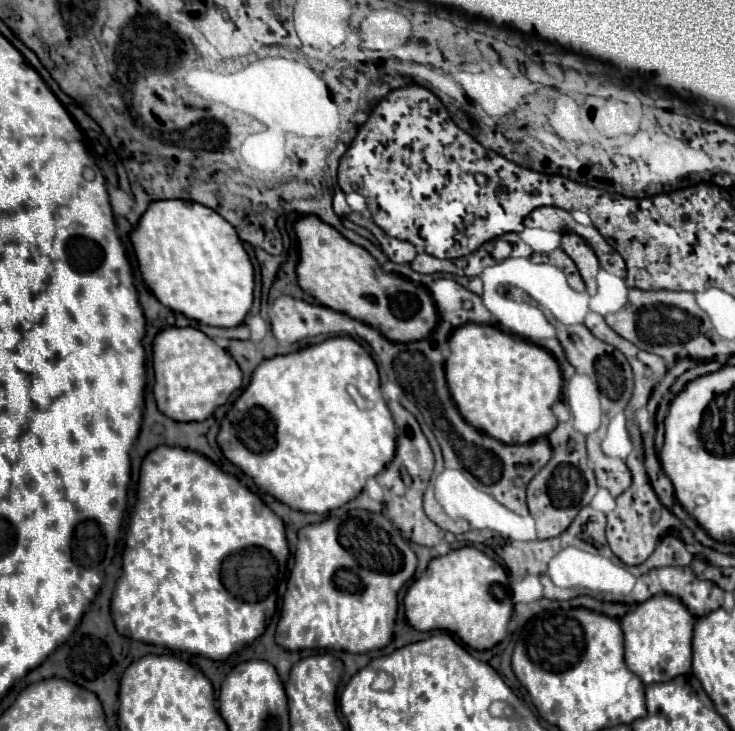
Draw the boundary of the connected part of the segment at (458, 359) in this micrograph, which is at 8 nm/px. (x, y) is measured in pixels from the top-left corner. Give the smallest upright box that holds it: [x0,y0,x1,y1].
[445,324,563,444]

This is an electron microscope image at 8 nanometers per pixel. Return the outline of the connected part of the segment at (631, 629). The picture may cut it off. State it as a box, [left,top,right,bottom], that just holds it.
[621,594,695,684]

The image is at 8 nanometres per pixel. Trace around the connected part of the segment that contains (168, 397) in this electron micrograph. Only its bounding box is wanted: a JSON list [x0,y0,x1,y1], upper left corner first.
[153,328,241,422]

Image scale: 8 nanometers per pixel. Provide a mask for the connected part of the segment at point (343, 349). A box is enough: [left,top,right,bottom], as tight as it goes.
[217,336,395,514]

